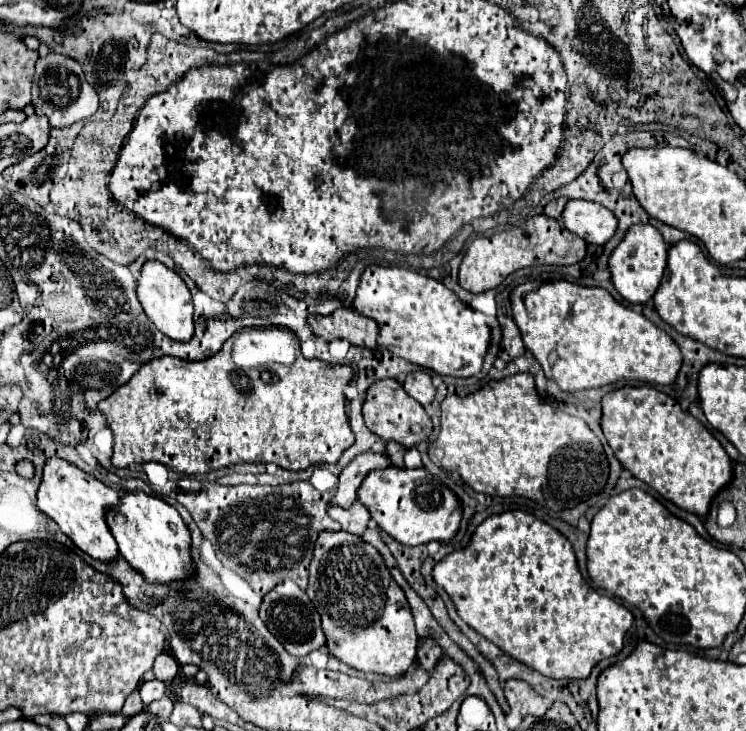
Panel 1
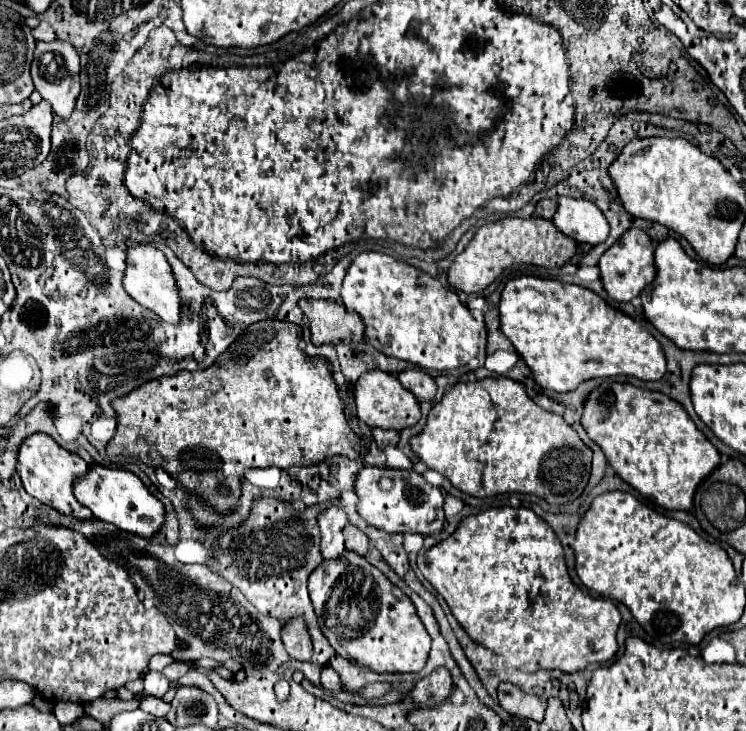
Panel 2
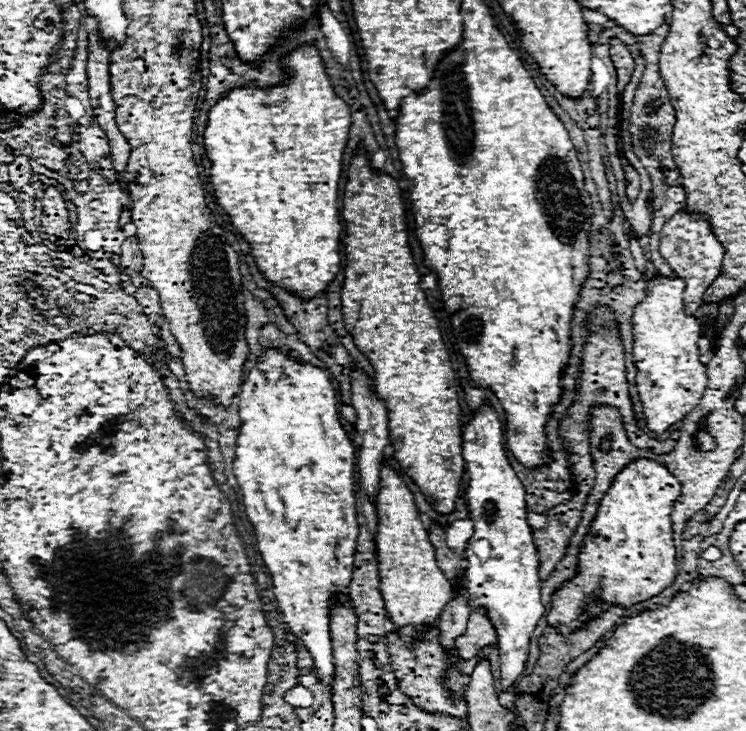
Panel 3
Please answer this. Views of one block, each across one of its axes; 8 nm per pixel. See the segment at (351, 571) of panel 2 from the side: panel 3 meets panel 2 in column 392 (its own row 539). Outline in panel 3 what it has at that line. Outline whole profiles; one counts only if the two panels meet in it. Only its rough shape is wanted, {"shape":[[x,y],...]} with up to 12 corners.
{"shape":[[636,460],[616,478],[554,592],[570,634],[676,578],[680,482]]}

